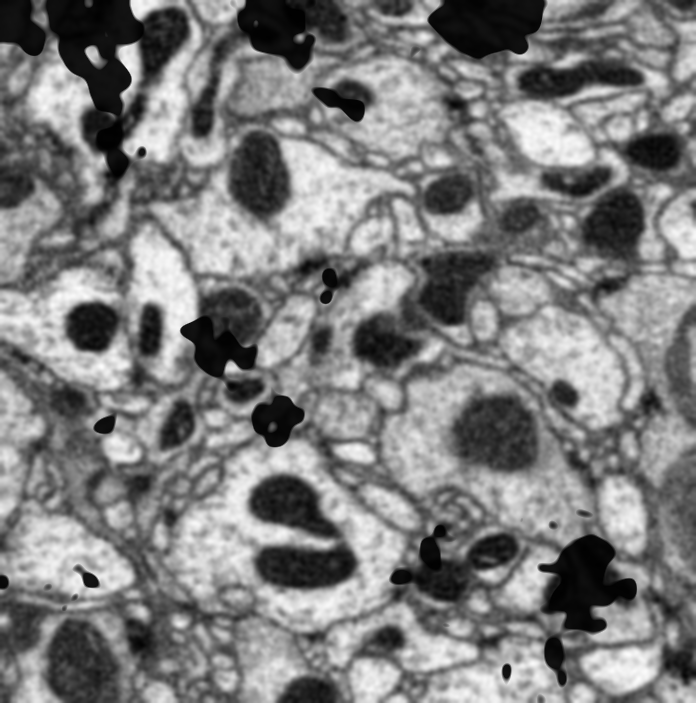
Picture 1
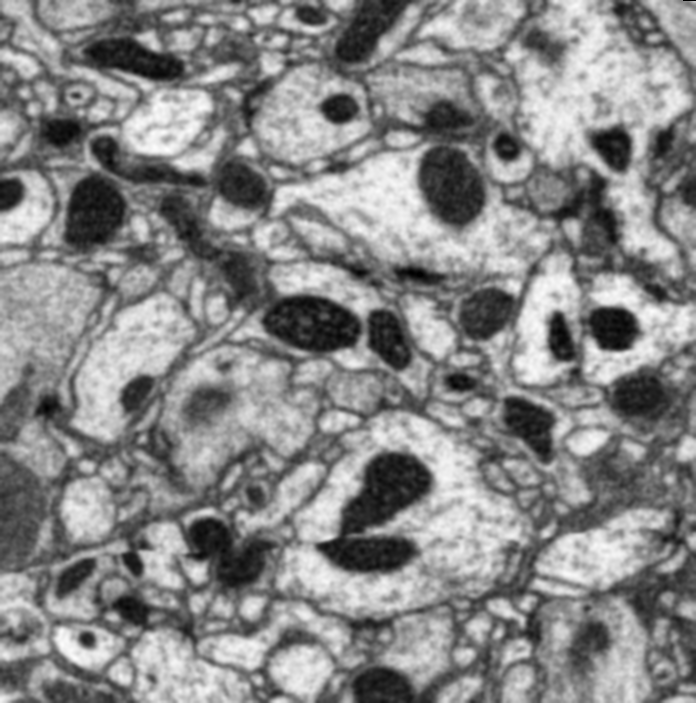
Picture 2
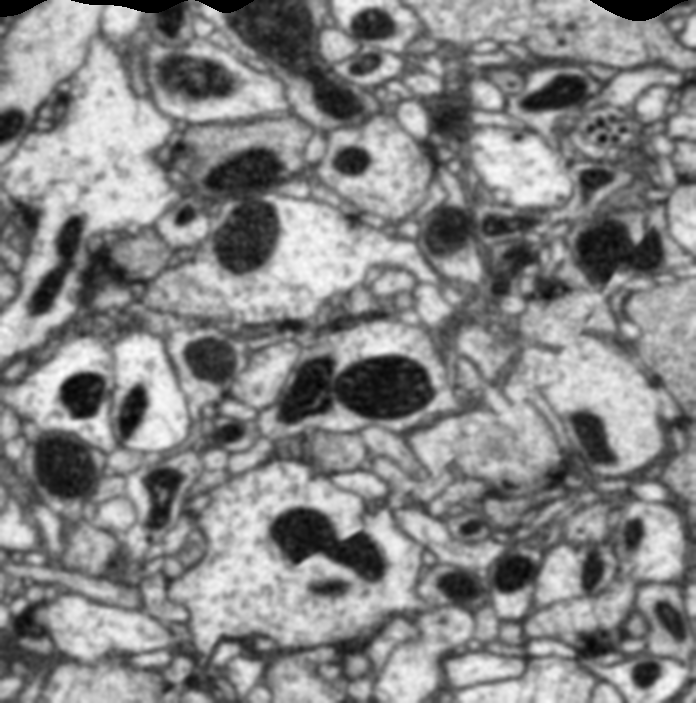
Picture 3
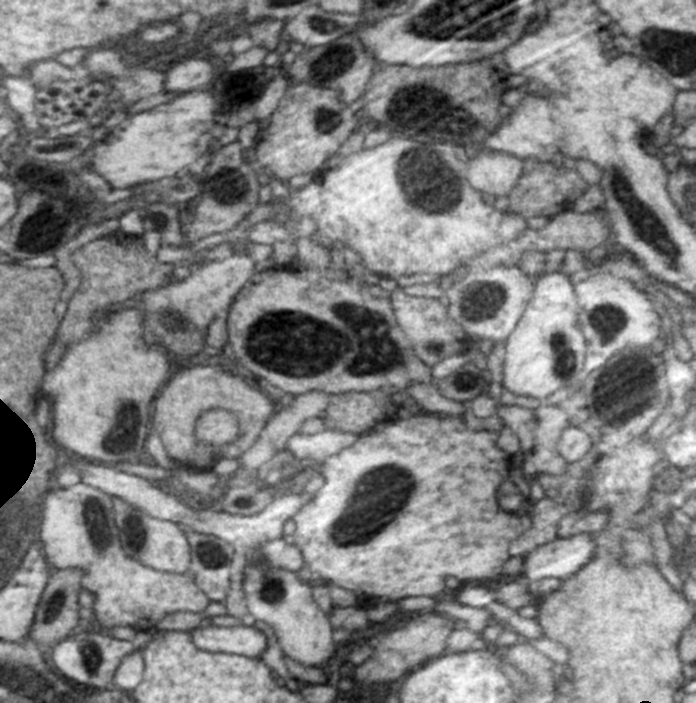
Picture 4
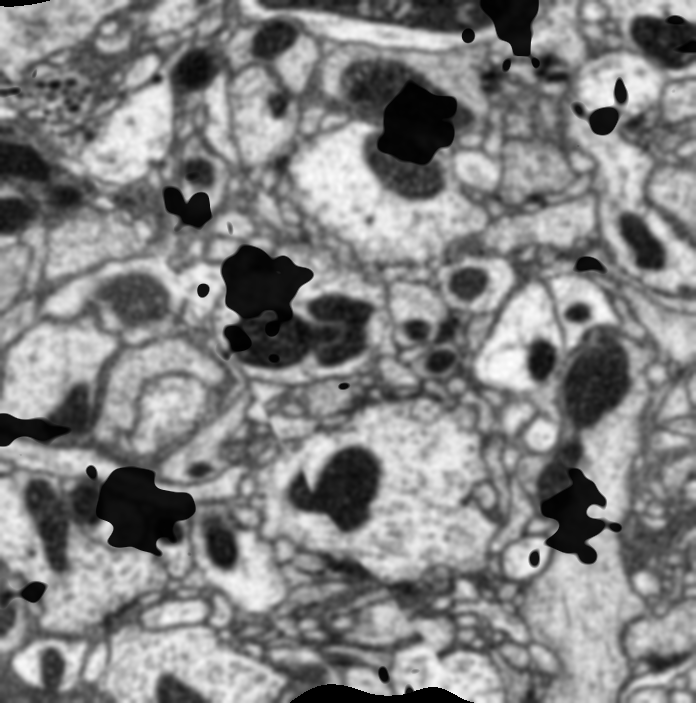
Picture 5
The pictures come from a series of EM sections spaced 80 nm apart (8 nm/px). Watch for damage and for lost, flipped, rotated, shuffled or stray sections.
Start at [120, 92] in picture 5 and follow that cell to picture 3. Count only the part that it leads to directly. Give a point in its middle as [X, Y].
[484, 96]

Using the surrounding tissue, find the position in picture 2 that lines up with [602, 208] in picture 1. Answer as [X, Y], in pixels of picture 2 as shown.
[113, 190]

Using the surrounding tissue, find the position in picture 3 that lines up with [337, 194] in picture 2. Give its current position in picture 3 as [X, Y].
[353, 249]

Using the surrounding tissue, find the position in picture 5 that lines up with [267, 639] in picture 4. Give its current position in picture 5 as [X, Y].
[221, 605]

